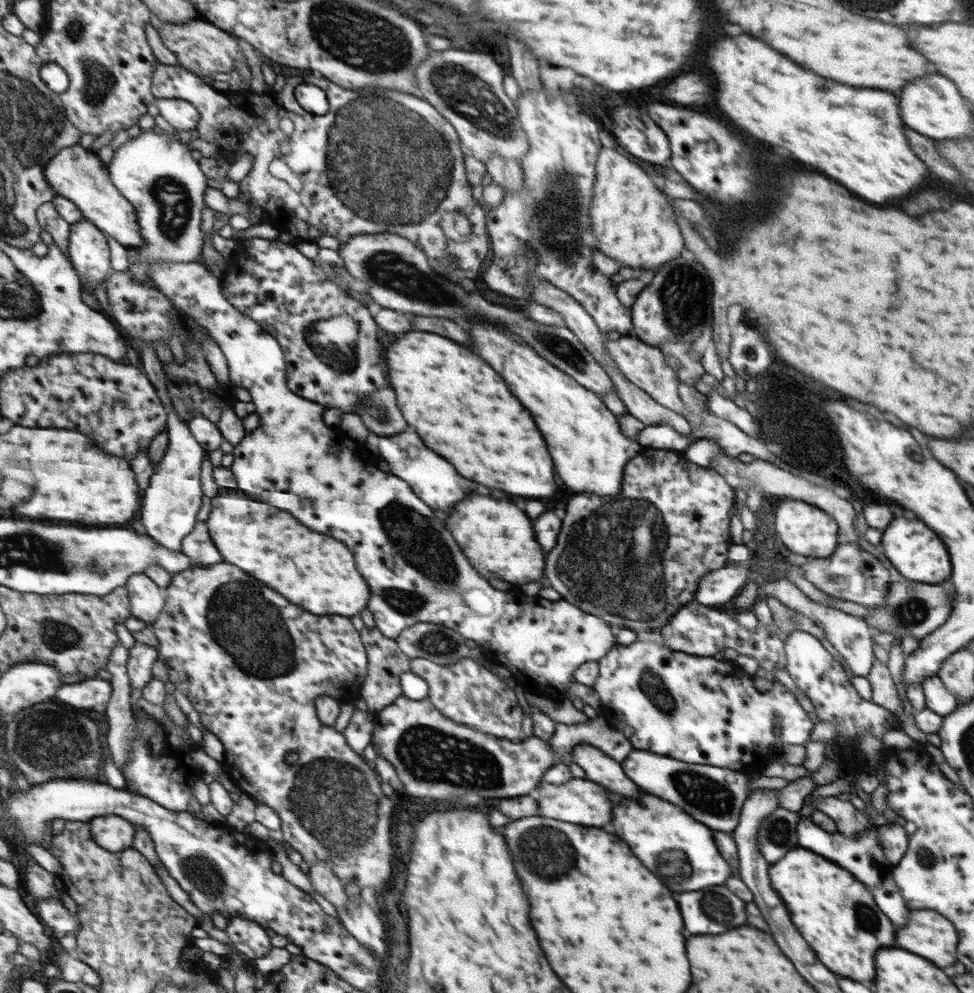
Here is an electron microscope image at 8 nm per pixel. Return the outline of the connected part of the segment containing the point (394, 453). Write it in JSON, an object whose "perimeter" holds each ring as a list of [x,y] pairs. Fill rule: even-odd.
{"perimeter":[[[408,426],[408,430],[400,434],[380,437],[378,448],[378,459],[387,462],[390,471],[396,472],[396,476],[404,476],[404,480],[408,480],[407,483],[412,484],[412,488],[416,488],[416,492],[420,492],[420,496],[424,496],[424,500],[428,500],[428,505],[432,504],[432,508],[436,510],[450,512],[456,506],[456,502],[464,500],[468,494],[474,492],[474,484],[468,478],[462,478],[448,460],[426,448],[412,426]]]}

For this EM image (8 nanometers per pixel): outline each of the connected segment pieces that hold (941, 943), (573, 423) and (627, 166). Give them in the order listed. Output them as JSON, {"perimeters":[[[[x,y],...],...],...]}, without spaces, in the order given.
{"perimeters":[[[[936,911],[912,912],[912,920],[908,928],[900,930],[900,940],[896,940],[902,948],[932,960],[934,964],[952,966],[956,958],[958,932],[948,917]]],[[[474,324],[470,336],[476,352],[480,352],[496,372],[504,372],[504,380],[510,380],[512,392],[528,404],[528,410],[536,416],[536,424],[544,428],[548,448],[552,448],[552,458],[556,460],[556,472],[560,472],[566,486],[574,492],[590,492],[598,497],[618,494],[623,487],[627,464],[639,454],[642,446],[622,431],[616,414],[574,377],[522,344],[518,336],[488,324]]],[[[607,148],[599,153],[600,180],[595,180],[596,204],[592,204],[592,222],[600,252],[620,261],[620,266],[638,270],[661,268],[658,266],[678,257],[684,248],[684,238],[668,200],[638,164]]]]}

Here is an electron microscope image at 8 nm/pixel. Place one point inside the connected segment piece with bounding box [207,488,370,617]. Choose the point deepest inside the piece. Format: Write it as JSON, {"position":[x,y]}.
{"position":[257,536]}

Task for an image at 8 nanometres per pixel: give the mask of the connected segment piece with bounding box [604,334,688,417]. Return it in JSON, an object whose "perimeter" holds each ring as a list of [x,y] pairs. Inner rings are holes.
{"perimeter":[[[604,334],[604,338],[607,354],[616,362],[616,367],[632,384],[644,390],[656,403],[686,417],[688,409],[686,409],[683,399],[678,395],[679,378],[677,373],[668,366],[658,347],[645,344],[635,336],[622,336],[615,342],[607,340],[608,334]]]}

